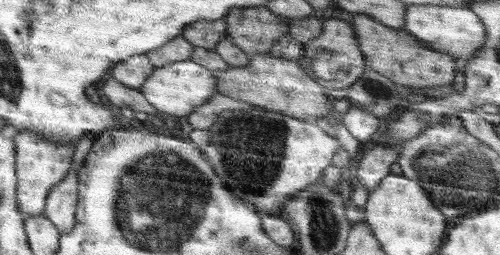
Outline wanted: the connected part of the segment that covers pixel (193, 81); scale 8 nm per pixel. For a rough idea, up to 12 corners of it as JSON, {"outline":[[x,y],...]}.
{"outline":[[180,60],[138,90],[159,112],[186,118],[217,93],[213,71]]}

